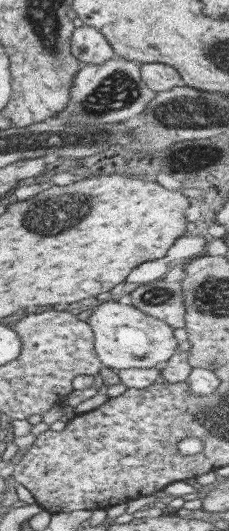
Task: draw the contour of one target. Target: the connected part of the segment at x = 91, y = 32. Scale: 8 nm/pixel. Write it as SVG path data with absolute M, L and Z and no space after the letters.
M84 26L74 29L70 37L70 53L81 65L98 65L114 56L106 38L94 27Z

